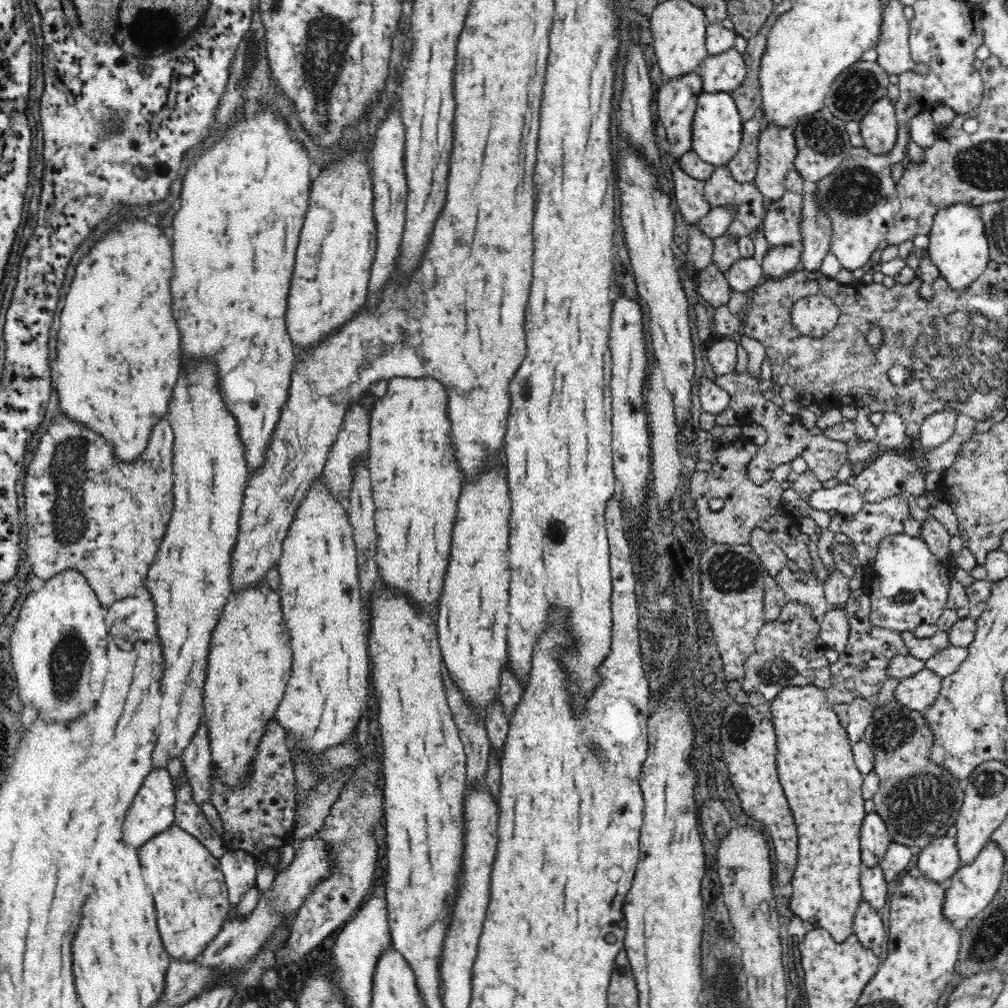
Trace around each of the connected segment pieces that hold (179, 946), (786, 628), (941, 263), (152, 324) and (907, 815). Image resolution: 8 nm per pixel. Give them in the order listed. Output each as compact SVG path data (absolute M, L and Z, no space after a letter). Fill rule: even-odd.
M174 824L144 842L137 853L144 880L155 902L157 927L166 952L176 960L192 962L218 936L230 912L231 904L219 859L212 856L194 836Z
M794 600L787 601L776 620L765 622L755 640L755 649L744 664L741 681L744 692L760 693L772 701L784 688L814 685L824 690L830 678L830 663L824 656L827 649L819 637L819 623L813 618L812 607Z
M954 204L941 209L935 216L932 230L927 235L930 239L925 253L934 266L940 271L950 288L960 291L974 283L988 267L990 252L988 238L984 233L984 221L980 216L980 208L974 205Z
M130 220L118 224L76 266L60 316L56 390L61 414L88 426L113 446L118 462L134 462L148 446L152 428L166 415L181 370L180 332L172 318L172 246L158 222Z
M893 700L886 706L875 710L872 722L867 726L862 741L868 744L874 753L875 765L873 770L879 776L878 792L874 795L876 814L882 817L892 841L904 846L923 849L932 840L945 836L948 828L955 825L965 794L963 782L956 780L953 775L931 761L933 732L922 713L909 710Z

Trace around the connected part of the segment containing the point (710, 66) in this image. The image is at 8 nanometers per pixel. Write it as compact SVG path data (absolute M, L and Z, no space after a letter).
M734 48L720 54L708 55L699 64L698 73L706 93L732 92L743 83L746 76L746 63L743 56Z

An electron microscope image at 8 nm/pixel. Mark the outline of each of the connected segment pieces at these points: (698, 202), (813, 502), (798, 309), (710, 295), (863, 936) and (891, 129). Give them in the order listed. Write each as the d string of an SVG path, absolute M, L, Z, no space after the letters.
M672 168L671 173L678 212L689 226L697 224L711 210L704 197L705 181L692 178L682 169Z
M847 482L839 483L832 488L822 487L807 498L807 503L814 510L822 510L822 512L836 510L844 515L855 515L860 512L864 502L858 490Z
M812 293L792 305L791 319L800 334L820 338L836 326L839 310L828 295Z
M713 263L704 271L699 272L696 284L698 294L706 299L710 306L718 308L728 304L732 288L726 280L724 272Z
M866 901L860 904L853 918L853 934L863 944L864 948L880 955L884 942L884 920L878 915L878 910L872 908Z
M888 95L880 98L869 109L864 118L859 119L859 127L863 138L863 147L876 156L892 150L897 140L896 104Z

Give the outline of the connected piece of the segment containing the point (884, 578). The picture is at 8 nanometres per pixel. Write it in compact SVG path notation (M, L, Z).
M908 533L886 536L880 541L876 558L873 561L873 582L868 584L866 588L871 600L870 624L878 628L897 630L899 633L913 632L922 624L936 624L936 620L942 616L942 612L947 608L949 583L944 580L946 580L946 576L951 576L951 574L946 573L946 568L942 568L944 564L932 554L924 539L910 536Z

